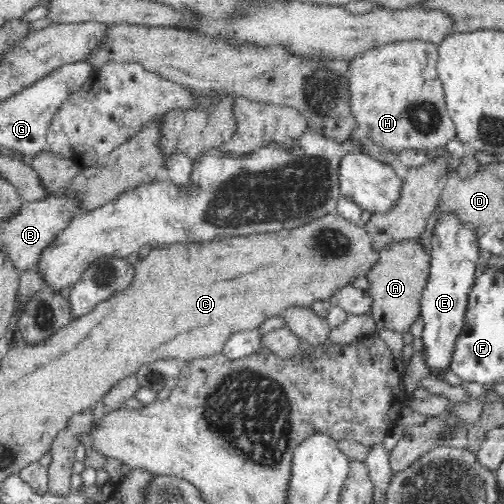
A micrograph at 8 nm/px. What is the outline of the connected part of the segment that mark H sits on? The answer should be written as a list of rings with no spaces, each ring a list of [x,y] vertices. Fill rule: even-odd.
[[[420,40],[395,41],[356,56],[348,70],[352,113],[355,114],[357,128],[381,151],[398,153],[398,162],[407,167],[425,164],[430,155],[444,151],[446,144],[457,136],[446,106],[444,87],[437,69],[438,60],[436,45]]]

